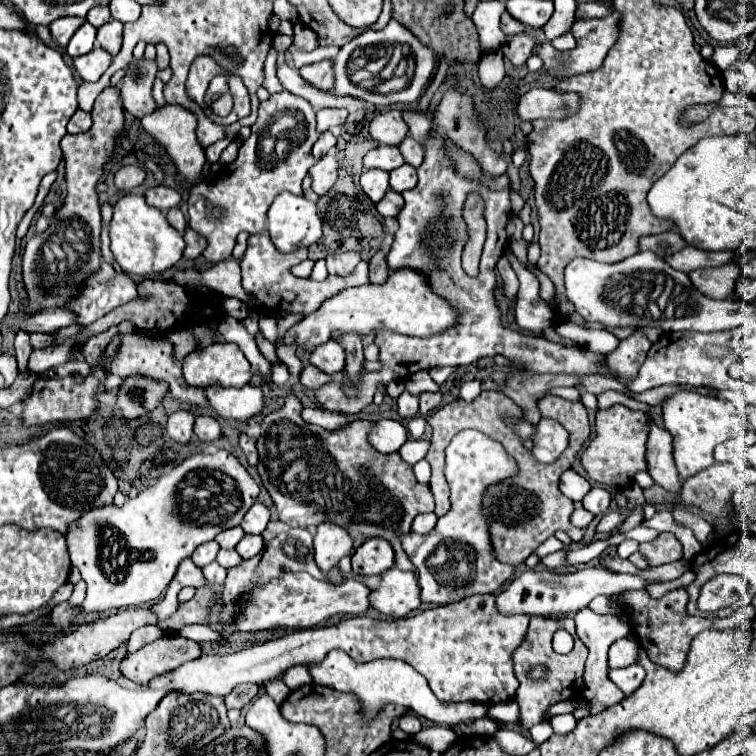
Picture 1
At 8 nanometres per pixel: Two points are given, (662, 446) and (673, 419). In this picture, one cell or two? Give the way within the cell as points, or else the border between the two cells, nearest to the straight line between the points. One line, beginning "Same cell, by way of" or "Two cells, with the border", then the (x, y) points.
Two cells, with the border (665, 428), (670, 432), (670, 435), (672, 436), (673, 458), (675, 461), (675, 466), (679, 478), (682, 481)

